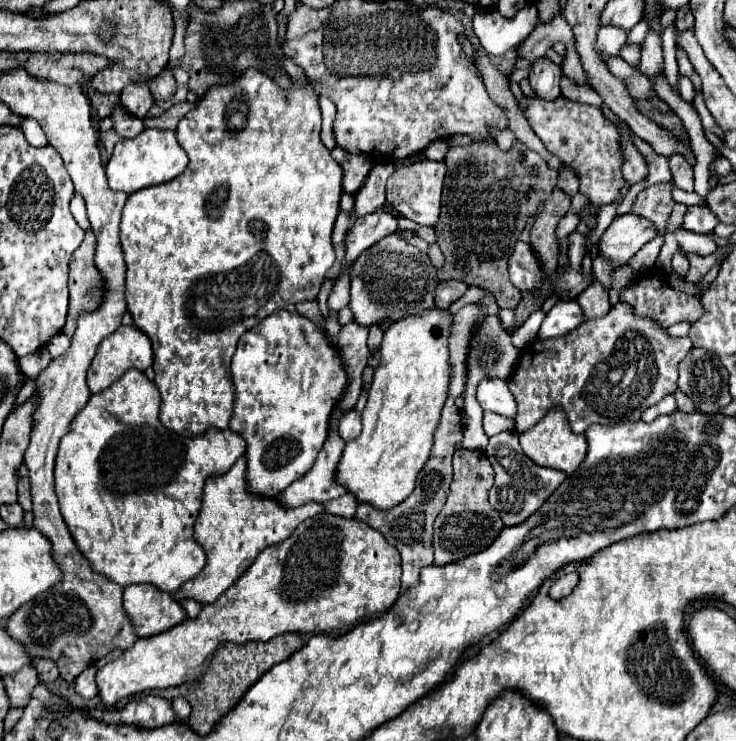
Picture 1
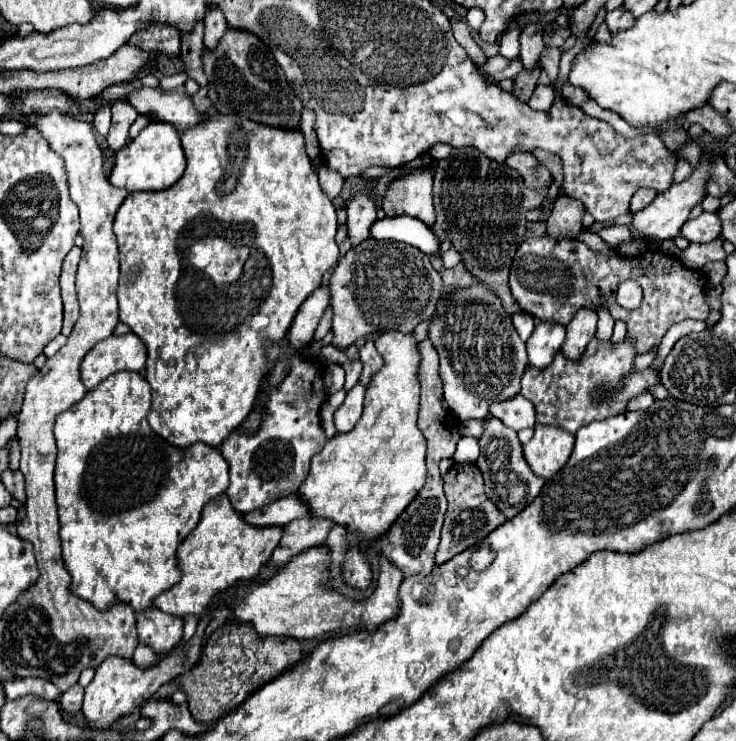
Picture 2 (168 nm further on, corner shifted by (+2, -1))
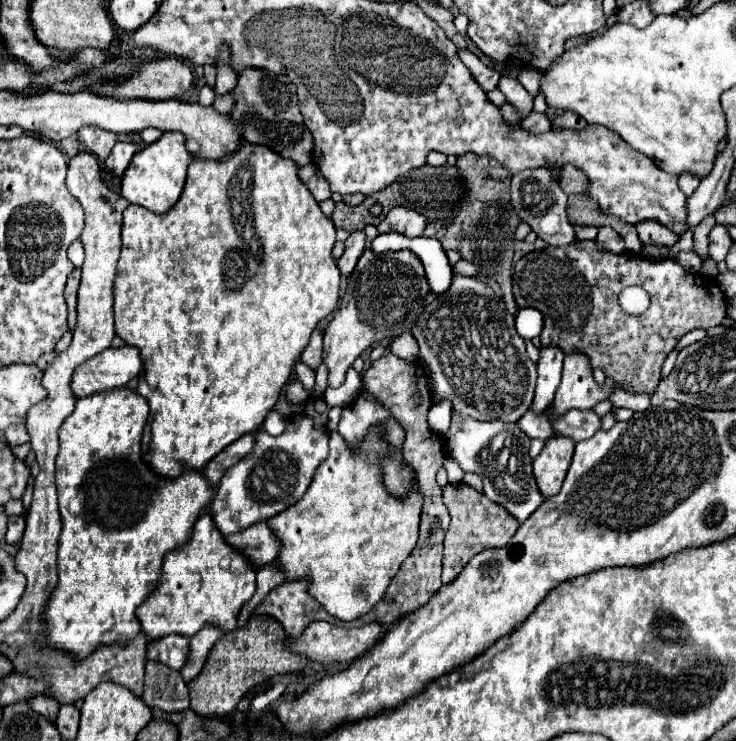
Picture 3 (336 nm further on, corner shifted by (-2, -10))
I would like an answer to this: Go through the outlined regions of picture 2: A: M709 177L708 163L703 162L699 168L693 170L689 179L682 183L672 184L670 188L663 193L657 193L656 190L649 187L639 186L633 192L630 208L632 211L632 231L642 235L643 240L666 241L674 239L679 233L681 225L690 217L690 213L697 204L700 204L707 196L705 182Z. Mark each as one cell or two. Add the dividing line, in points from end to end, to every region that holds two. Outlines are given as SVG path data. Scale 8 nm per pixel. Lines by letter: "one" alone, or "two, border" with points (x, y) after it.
A: two, border (657, 193), (647, 205), (632, 212)

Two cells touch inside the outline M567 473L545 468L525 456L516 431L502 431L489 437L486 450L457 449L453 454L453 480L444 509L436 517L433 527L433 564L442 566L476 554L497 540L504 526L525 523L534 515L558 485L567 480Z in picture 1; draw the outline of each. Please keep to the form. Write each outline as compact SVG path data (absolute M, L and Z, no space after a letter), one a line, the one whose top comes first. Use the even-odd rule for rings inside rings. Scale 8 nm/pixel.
M502 431L489 437L486 450L483 451L495 475L494 485L489 490L490 505L499 513L504 526L525 523L530 515L534 515L545 504L558 485L567 480L567 473L539 466L525 456L516 431Z
M457 449L453 454L453 480L444 509L433 527L433 564L442 566L476 554L497 540L504 524L497 511L491 508L489 490L495 475L485 452Z

